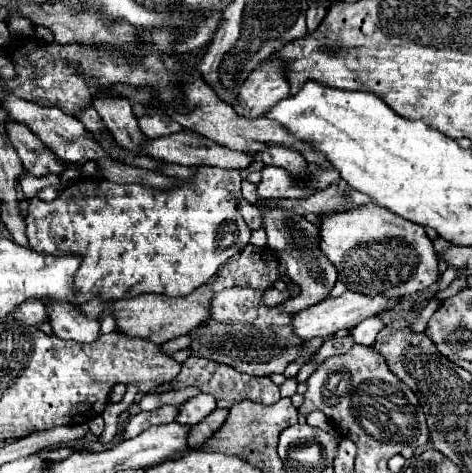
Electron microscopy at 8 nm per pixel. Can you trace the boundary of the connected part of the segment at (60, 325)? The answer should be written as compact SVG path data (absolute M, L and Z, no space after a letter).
M48 302L48 322L54 336L62 340L74 340L80 344L90 344L100 336L100 322L84 316L68 302Z

